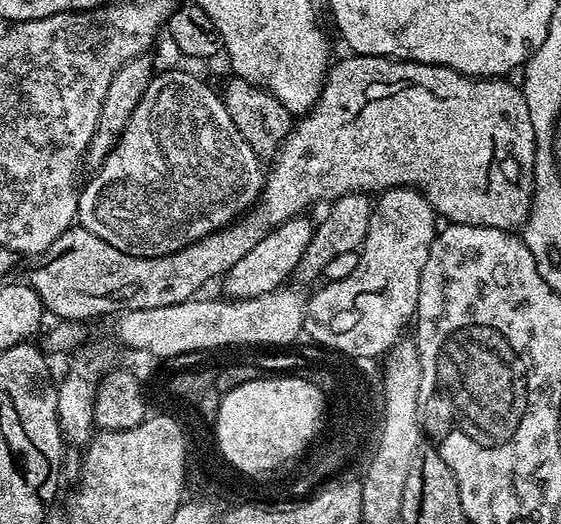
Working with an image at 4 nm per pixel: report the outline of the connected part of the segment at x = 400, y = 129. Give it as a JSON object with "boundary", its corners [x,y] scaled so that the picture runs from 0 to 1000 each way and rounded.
{"boundary":[[[619,107],[610,111],[601,124],[597,118],[586,130],[570,187],[563,191],[563,202],[522,237],[519,258],[499,277],[499,286],[492,290],[490,302],[483,309],[485,323],[481,315],[476,324],[471,361],[463,366],[463,382],[455,397],[421,416],[414,427],[401,429],[399,435],[353,456],[342,468],[333,468],[332,473],[321,475],[314,483],[287,490],[232,487],[225,479],[210,479],[210,471],[196,471],[196,464],[189,464],[189,456],[175,456],[175,448],[168,448],[168,441],[153,441],[148,433],[119,437],[111,448],[103,448],[103,456],[96,456],[96,464],[89,464],[89,471],[82,471],[78,483],[62,492],[64,508],[52,517],[50,529],[46,529],[50,546],[73,567],[80,592],[91,603],[94,597],[94,607],[150,616],[155,615],[155,605],[171,605],[176,597],[207,601],[230,590],[303,586],[310,578],[344,573],[355,561],[349,557],[369,536],[378,536],[383,529],[398,531],[410,517],[410,510],[417,510],[417,502],[424,502],[424,494],[431,494],[431,487],[439,487],[439,479],[446,479],[446,471],[453,471],[453,464],[460,464],[471,454],[471,447],[480,445],[487,433],[510,426],[520,414],[537,412],[544,405],[542,397],[554,384],[590,387],[601,376],[615,376],[619,368],[649,368],[658,365],[656,361],[683,365],[718,353],[736,355],[756,370],[758,380],[766,385],[770,397],[793,424],[807,429],[850,429],[852,433],[881,433],[907,441],[920,441],[939,429],[941,412],[948,406],[948,380],[955,366],[955,260],[952,258],[952,235],[945,235],[945,204],[938,204],[934,172],[925,160],[911,162],[911,153],[889,147],[832,147],[831,141],[809,135],[802,128],[761,124],[743,116],[709,116],[695,109]]]}

